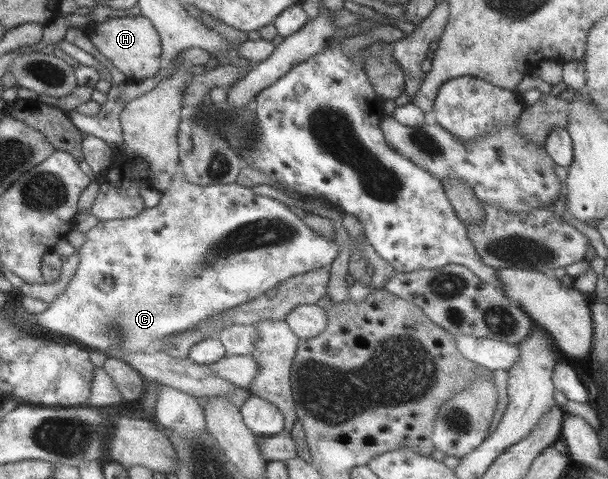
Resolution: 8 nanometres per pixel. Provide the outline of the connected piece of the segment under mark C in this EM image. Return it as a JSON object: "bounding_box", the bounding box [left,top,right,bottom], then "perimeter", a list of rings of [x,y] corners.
{"bounding_box":[24,168,338,359],"perimeter":[[[178,168],[171,173],[169,184],[161,192],[157,205],[141,210],[132,218],[98,221],[84,235],[85,242],[77,251],[79,264],[66,289],[43,312],[32,314],[31,318],[27,318],[24,326],[27,329],[37,326],[39,329],[47,329],[47,331],[53,331],[53,333],[69,335],[75,343],[88,350],[103,351],[106,355],[119,359],[128,353],[155,350],[152,346],[155,345],[156,339],[180,332],[195,325],[195,323],[199,323],[199,321],[211,319],[219,313],[233,309],[243,303],[251,302],[258,295],[279,286],[283,281],[289,280],[289,277],[330,265],[338,255],[338,246],[335,239],[325,240],[321,238],[319,234],[311,231],[301,218],[293,214],[285,204],[277,199],[255,195],[251,188],[240,186],[236,182],[232,184],[197,185],[187,181],[187,178],[183,179],[182,171]]]}

